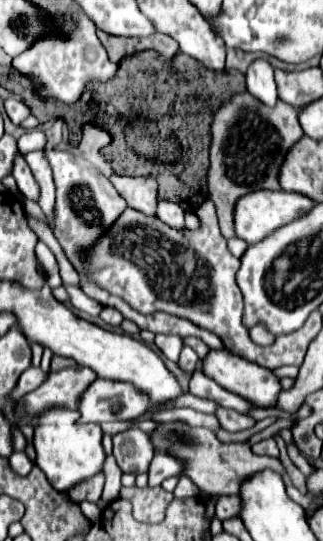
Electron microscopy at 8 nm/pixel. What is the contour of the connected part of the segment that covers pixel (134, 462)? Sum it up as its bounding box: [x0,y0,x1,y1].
[113,429,153,473]

